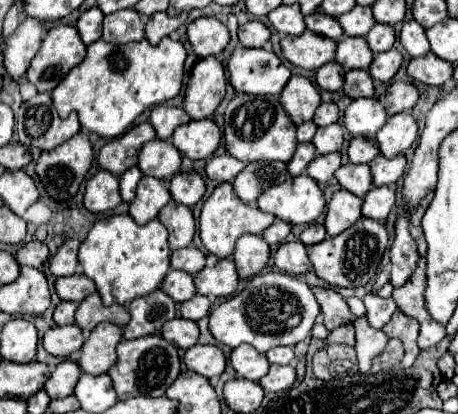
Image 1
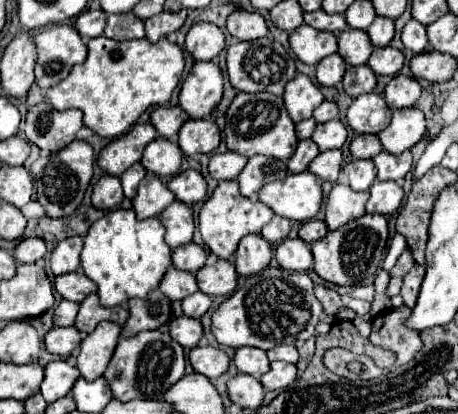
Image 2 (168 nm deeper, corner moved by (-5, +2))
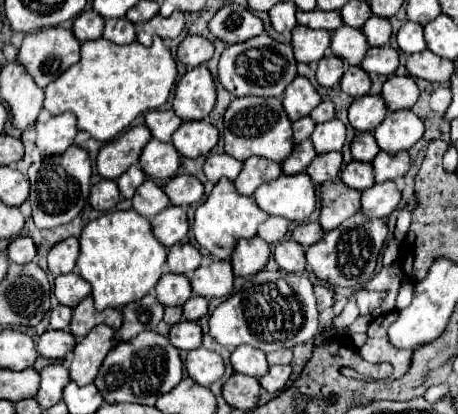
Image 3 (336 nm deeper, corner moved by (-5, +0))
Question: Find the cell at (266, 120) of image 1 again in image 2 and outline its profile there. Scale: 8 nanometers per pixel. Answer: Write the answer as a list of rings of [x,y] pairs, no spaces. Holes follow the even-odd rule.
[[[238,92],[226,112],[224,134],[226,134],[228,150],[242,154],[246,158],[250,158],[254,154],[264,154],[270,158],[288,160],[298,146],[294,122],[284,108],[284,100],[280,96],[274,96],[268,92],[258,92],[258,94],[240,94]]]

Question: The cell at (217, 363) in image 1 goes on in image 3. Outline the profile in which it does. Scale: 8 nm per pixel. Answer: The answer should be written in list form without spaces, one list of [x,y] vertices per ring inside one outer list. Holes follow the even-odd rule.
[[[196,348],[196,350],[188,352],[186,372],[200,386],[210,386],[218,378],[222,378],[224,362],[222,362],[220,354],[206,350],[206,348]]]

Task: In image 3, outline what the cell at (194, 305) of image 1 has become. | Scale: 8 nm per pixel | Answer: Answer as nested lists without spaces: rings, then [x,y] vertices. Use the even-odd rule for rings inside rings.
[[[192,296],[184,306],[182,306],[182,310],[184,310],[184,318],[186,320],[200,320],[206,312],[208,312],[208,300],[206,298],[202,298],[202,296]]]

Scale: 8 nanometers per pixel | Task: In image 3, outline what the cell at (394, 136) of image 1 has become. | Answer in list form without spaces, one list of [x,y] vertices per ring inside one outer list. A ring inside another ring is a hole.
[[[412,110],[388,112],[384,122],[374,130],[378,146],[388,154],[408,150],[422,138],[422,134],[424,134],[424,124]]]

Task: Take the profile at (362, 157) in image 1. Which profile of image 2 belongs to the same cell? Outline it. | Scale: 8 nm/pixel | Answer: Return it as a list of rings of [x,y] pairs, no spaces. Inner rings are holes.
[[[358,134],[350,142],[350,152],[354,158],[374,158],[382,150],[376,134]]]

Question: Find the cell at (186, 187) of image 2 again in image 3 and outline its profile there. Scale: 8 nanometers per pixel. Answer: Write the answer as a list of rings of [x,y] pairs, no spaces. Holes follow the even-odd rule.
[[[174,176],[164,186],[166,196],[174,206],[188,206],[200,202],[204,196],[204,186],[196,176]]]

